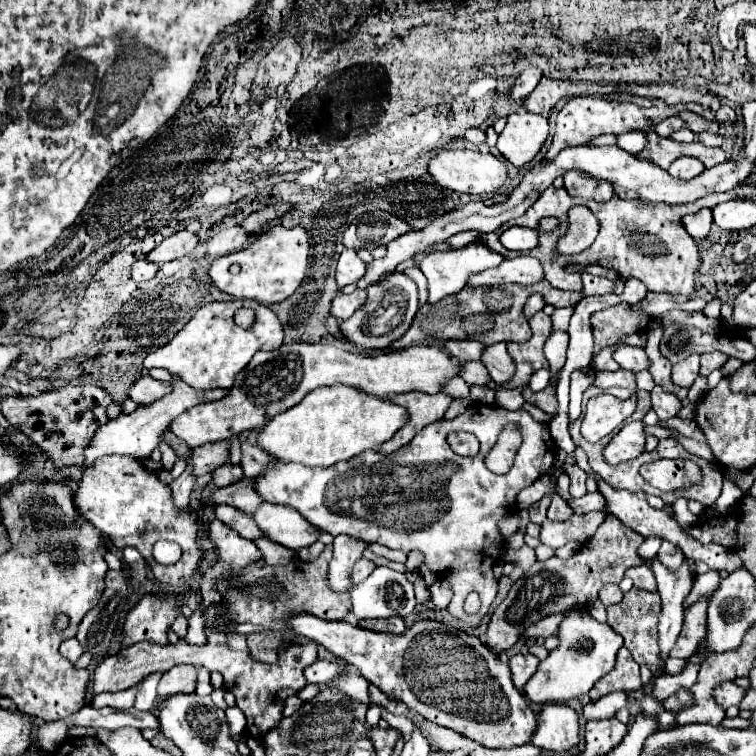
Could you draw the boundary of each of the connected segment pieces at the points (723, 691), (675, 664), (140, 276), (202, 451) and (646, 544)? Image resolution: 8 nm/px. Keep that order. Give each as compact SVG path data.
M723 681L723 683L719 683L719 685L715 687L713 693L715 693L717 705L723 707L723 709L727 709L727 707L731 707L731 705L739 705L739 701L743 699L745 689L739 687L739 685L735 685L735 681Z
M667 659L667 663L665 663L665 671L669 673L669 675L677 675L677 673L681 673L685 667L687 667L687 663L689 663L689 659Z
M147 259L137 260L131 266L131 278L136 283L145 283L154 279L158 270L157 264Z
M227 441L207 443L207 445L201 445L201 447L191 449L191 453L187 457L187 465L191 467L193 475L199 477L199 475L211 473L219 465L223 465L223 457L227 457L227 453L229 453Z
M655 535L655 537L647 537L647 539L643 541L643 545L639 547L639 557L643 557L643 559L653 559L653 557L657 555L661 543L663 543L663 539L657 537L657 535Z

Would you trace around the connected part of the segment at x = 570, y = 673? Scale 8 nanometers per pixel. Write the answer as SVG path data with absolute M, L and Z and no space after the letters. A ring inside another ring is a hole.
M571 609L563 613L563 621L557 629L559 647L549 653L545 661L539 663L537 673L527 681L525 695L535 703L565 703L573 697L587 695L593 685L605 677L617 659L617 651L623 645L619 637L607 623L599 623L589 611Z

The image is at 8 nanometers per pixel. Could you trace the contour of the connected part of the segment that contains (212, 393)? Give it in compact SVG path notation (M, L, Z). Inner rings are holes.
M177 381L173 385L173 391L169 395L161 397L159 401L153 401L151 405L145 405L145 407L137 407L129 415L121 413L117 419L111 419L107 425L103 425L99 429L99 433L95 435L95 441L87 449L87 463L83 463L83 467L93 465L93 461L101 455L113 455L113 453L131 455L131 457L137 457L137 459L147 459L151 455L151 451L161 443L161 437L169 429L169 423L179 413L183 413L189 407L195 407L199 403L223 399L227 393L229 393L227 389L193 389L185 381Z

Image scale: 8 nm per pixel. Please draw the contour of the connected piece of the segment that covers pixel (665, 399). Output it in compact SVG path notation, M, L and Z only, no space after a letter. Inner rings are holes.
M655 385L651 391L651 403L653 403L653 411L659 415L661 421L675 417L683 407L683 403L677 395L663 391L663 387L659 387L659 385Z

